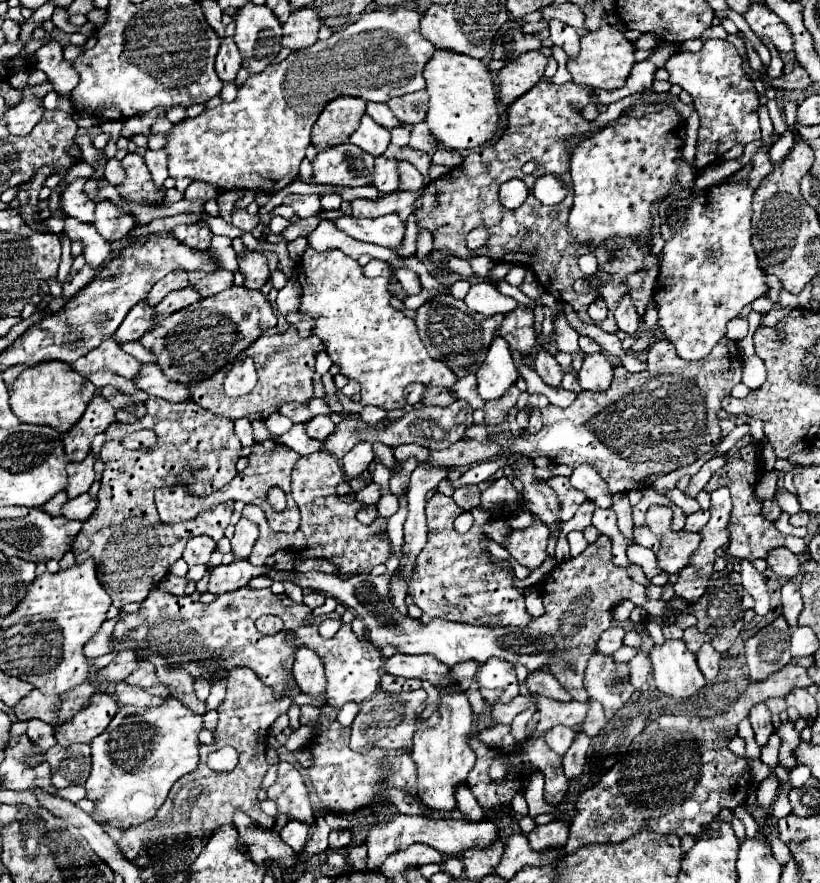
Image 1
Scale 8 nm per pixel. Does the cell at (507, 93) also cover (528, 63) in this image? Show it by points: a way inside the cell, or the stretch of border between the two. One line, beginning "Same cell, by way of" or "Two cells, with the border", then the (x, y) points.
Same cell, by way of (520, 90)

